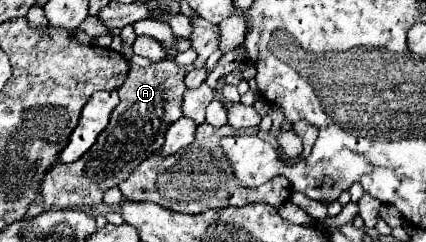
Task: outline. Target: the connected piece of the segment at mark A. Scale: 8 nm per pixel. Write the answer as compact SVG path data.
M168 58L150 64L148 68L130 64L130 72L122 88L118 88L120 104L112 112L110 124L98 136L90 152L72 164L56 164L46 174L46 180L42 182L44 208L92 208L100 204L102 194L108 188L126 180L126 176L130 176L130 172L146 160L150 152L160 150L166 134L164 126L182 118L182 94L186 90L184 76L186 70Z

